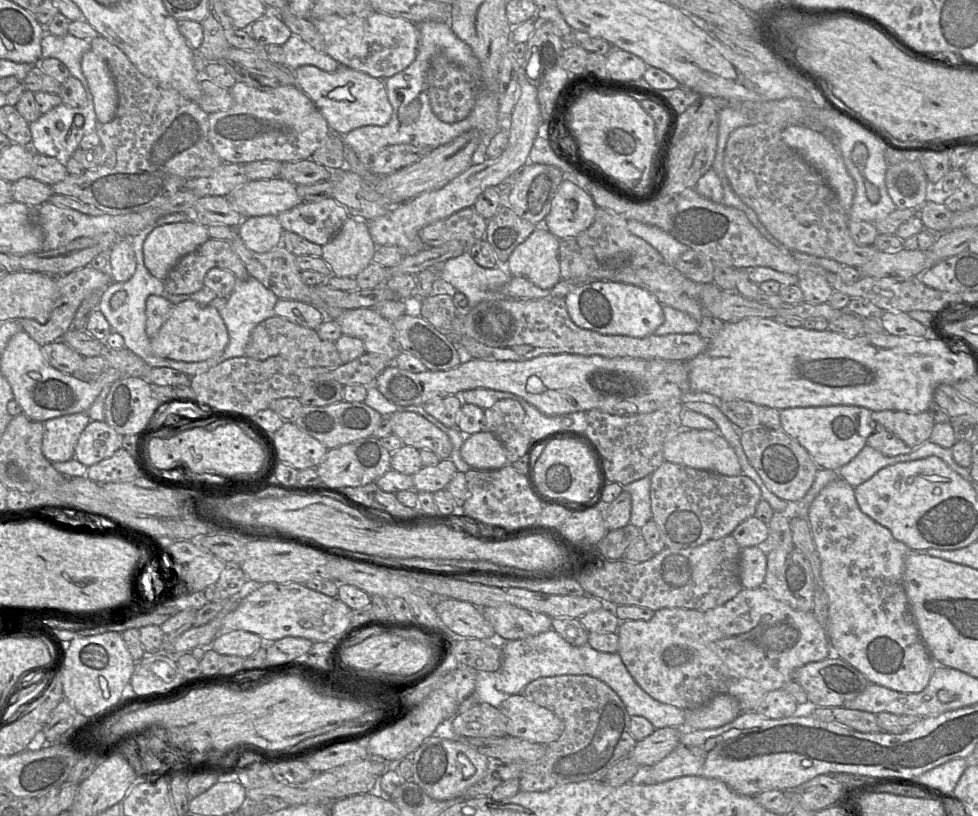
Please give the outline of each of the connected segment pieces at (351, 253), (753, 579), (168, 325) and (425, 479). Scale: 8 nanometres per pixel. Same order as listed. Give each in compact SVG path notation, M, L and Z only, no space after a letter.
M348 217L335 237L322 247L322 259L336 277L353 277L373 260L377 245L367 222Z
M764 547L742 548L740 553L739 576L743 588L755 589L764 586L767 569L767 553Z
M194 300L180 302L173 306L169 318L157 334L150 339L154 354L176 361L199 362L220 354L229 342L226 325L219 311Z
M441 460L434 466L423 466L413 477L416 492L435 493L446 489L457 469L450 460Z

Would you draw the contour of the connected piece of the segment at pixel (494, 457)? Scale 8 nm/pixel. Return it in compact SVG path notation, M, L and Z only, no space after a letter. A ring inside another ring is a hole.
M486 430L470 435L460 449L460 456L476 470L496 470L508 463L500 440Z

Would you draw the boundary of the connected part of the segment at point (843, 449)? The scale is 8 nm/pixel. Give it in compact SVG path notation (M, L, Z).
M850 405L786 408L780 411L780 423L782 431L806 449L819 469L838 471L867 444L871 413L867 408Z

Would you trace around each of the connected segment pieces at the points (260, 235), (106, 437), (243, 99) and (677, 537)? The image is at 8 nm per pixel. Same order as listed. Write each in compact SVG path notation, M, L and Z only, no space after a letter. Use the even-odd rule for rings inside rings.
M277 216L248 217L236 229L245 246L257 253L269 252L282 244L284 230Z
M90 420L77 441L74 458L89 467L111 457L121 446L122 435L105 421Z
M236 82L230 93L234 99L233 106L210 114L208 118L208 138L223 163L307 160L331 133L326 119L298 86L281 84L262 90Z
M664 461L650 478L652 520L656 523L667 548L695 548L710 540L730 535L740 523L754 516L756 506L762 499L760 488L743 474L725 476Z

